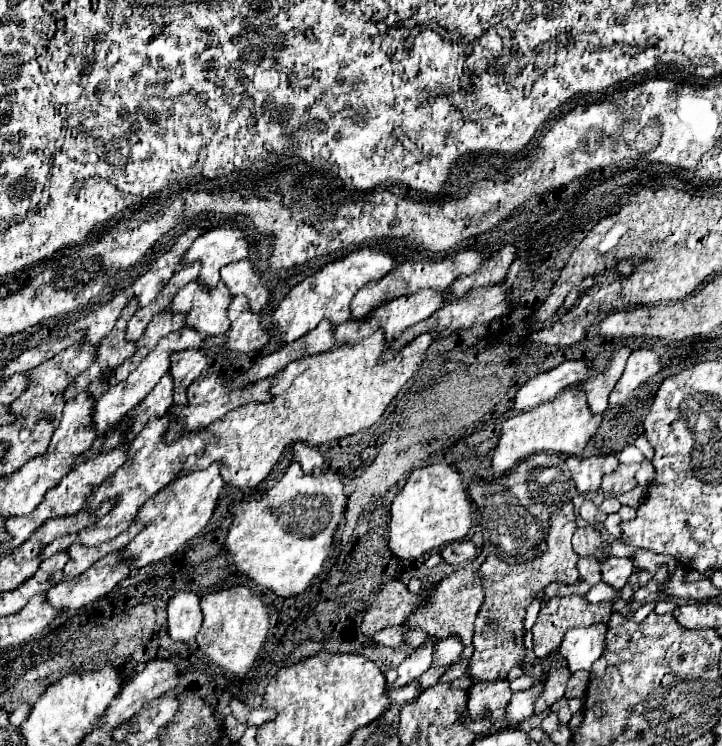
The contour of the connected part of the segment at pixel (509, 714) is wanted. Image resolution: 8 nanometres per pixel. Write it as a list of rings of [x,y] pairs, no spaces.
[[[536,682],[532,688],[512,694],[512,700],[510,700],[508,708],[506,708],[506,718],[512,722],[510,728],[516,728],[516,726],[520,726],[520,722],[532,717],[532,712],[534,712],[532,702],[536,702],[536,698],[540,696],[540,692],[544,688],[544,682]]]

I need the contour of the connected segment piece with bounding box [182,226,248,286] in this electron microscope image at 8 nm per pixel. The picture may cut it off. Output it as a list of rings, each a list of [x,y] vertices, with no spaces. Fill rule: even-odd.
[[[214,228],[202,234],[186,252],[182,264],[202,260],[198,280],[216,286],[220,282],[220,268],[248,258],[248,238],[240,228]]]

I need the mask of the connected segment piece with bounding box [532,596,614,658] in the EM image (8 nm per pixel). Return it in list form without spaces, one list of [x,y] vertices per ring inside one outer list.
[[[554,596],[554,598],[544,600],[542,608],[540,608],[540,614],[538,614],[538,620],[536,620],[534,628],[532,628],[532,634],[534,634],[534,654],[538,658],[544,658],[552,650],[556,650],[556,644],[560,644],[560,640],[564,638],[568,628],[588,626],[588,624],[594,624],[594,622],[608,624],[608,620],[612,616],[612,604],[614,604],[614,600],[590,604],[584,596],[562,596],[562,598]]]

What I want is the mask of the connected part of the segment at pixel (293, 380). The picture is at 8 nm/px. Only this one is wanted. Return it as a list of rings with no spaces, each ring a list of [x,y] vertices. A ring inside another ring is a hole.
[[[376,330],[372,336],[356,344],[338,346],[290,362],[274,376],[272,402],[250,402],[210,424],[210,432],[214,432],[218,440],[208,442],[194,470],[204,470],[220,460],[220,474],[228,486],[256,488],[270,474],[288,444],[302,440],[318,446],[370,428],[380,420],[404,384],[418,372],[426,350],[436,342],[437,336],[435,331],[423,333],[406,344],[392,360],[380,360],[392,344],[384,338],[382,330]]]

